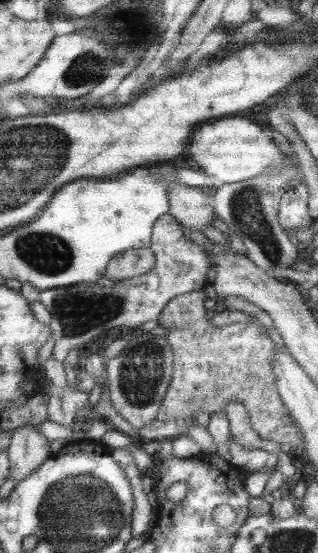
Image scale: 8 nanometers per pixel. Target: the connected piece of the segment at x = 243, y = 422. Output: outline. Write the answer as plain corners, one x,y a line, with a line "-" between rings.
229,401
223,409
228,420
227,426
232,441
243,449
263,449
267,453
277,455
282,449
275,442
260,439
255,431
251,430
245,407
237,401

